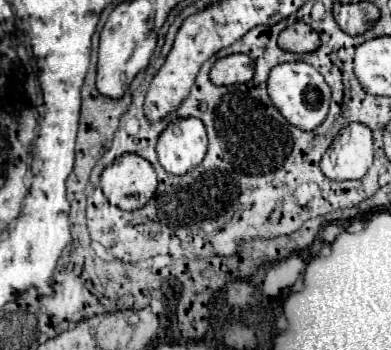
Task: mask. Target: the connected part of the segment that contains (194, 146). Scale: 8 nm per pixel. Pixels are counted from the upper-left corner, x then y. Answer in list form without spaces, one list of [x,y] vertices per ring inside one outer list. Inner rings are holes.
[[[176,118],[160,134],[156,152],[166,172],[184,174],[206,156],[206,144],[206,128],[200,118]]]

